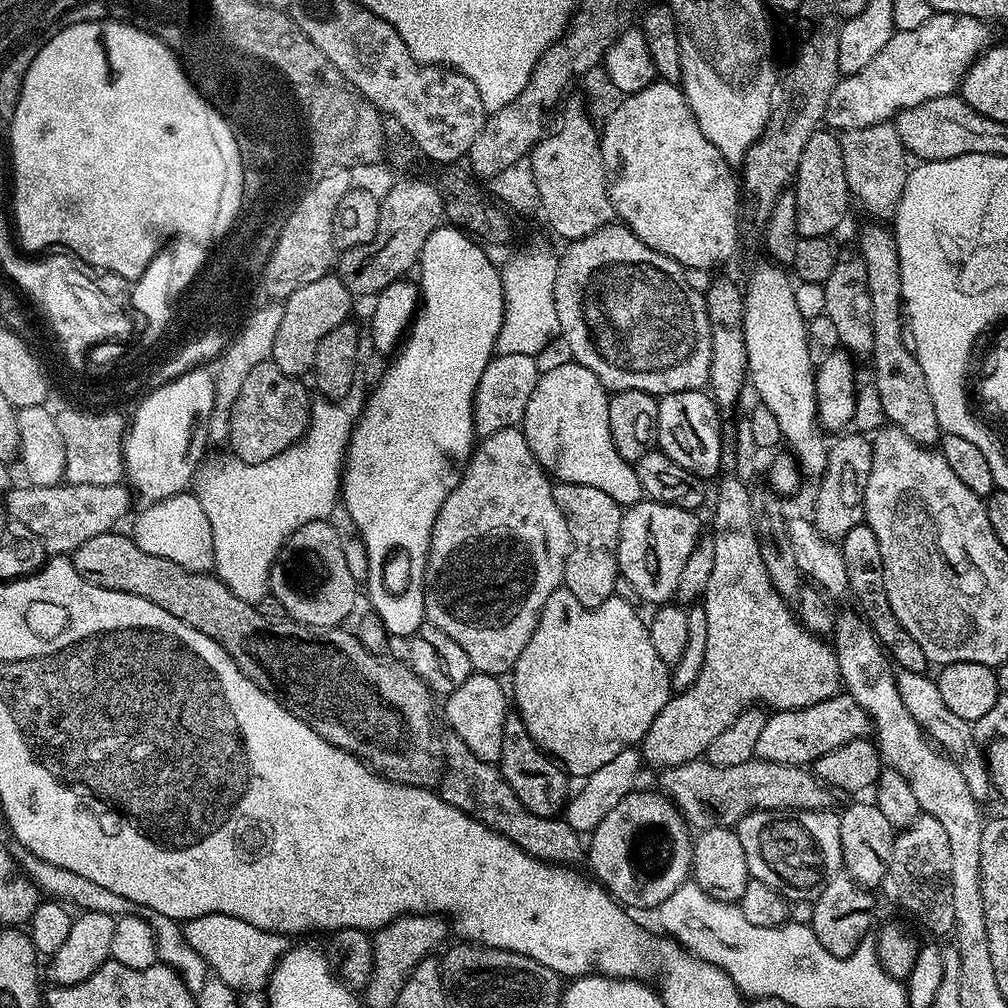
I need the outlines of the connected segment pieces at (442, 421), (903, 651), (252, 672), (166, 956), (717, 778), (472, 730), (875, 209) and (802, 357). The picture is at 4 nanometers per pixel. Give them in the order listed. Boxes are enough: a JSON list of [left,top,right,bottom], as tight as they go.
[[342,226,504,638],[838,522,930,674],[70,530,442,790],[8,843,210,995],[659,758,833,829],[444,671,510,765],[840,123,910,221],[742,263,830,478]]

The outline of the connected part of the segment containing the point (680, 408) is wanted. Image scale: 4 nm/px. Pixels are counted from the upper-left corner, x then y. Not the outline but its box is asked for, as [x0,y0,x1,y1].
[656,388,722,478]

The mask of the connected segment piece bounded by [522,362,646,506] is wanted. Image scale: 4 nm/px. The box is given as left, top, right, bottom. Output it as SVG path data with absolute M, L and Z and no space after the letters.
M578 363L541 372L526 405L522 431L530 450L549 477L565 484L598 486L614 502L631 506L645 499L635 467L623 460L610 434L609 389L586 366Z

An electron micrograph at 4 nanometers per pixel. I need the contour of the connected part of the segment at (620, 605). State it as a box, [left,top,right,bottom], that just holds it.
[510,586,674,778]

